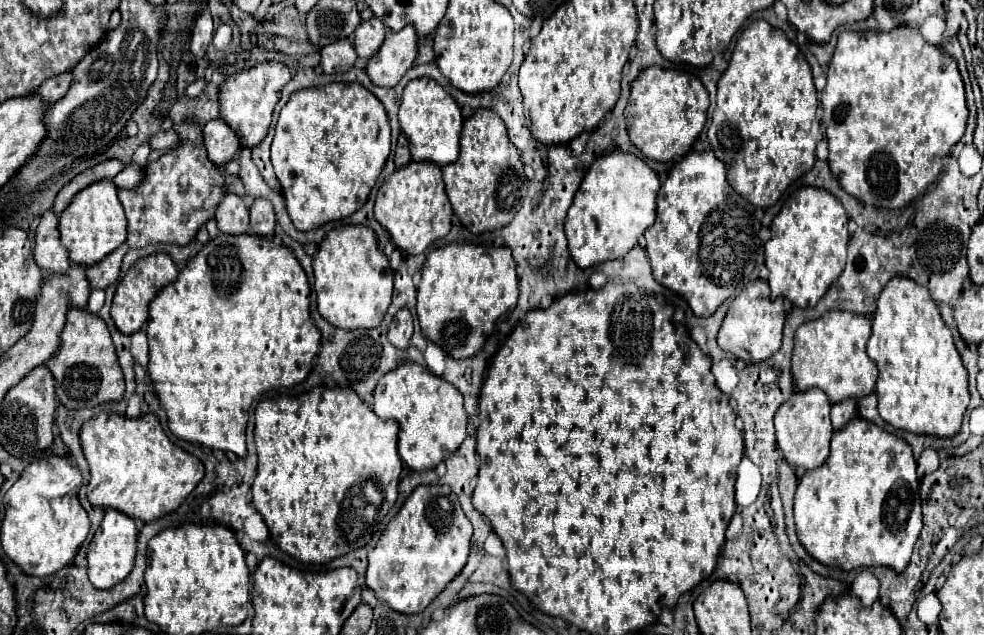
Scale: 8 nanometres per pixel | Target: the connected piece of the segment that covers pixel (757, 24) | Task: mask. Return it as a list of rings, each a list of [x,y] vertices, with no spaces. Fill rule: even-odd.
[[[754,21],[738,37],[728,69],[718,81],[716,109],[708,129],[712,151],[728,165],[728,179],[734,191],[756,207],[772,207],[784,189],[806,173],[816,161],[816,145],[822,141],[818,119],[818,95],[812,83],[812,71],[804,55],[788,41],[782,29],[766,21]]]

